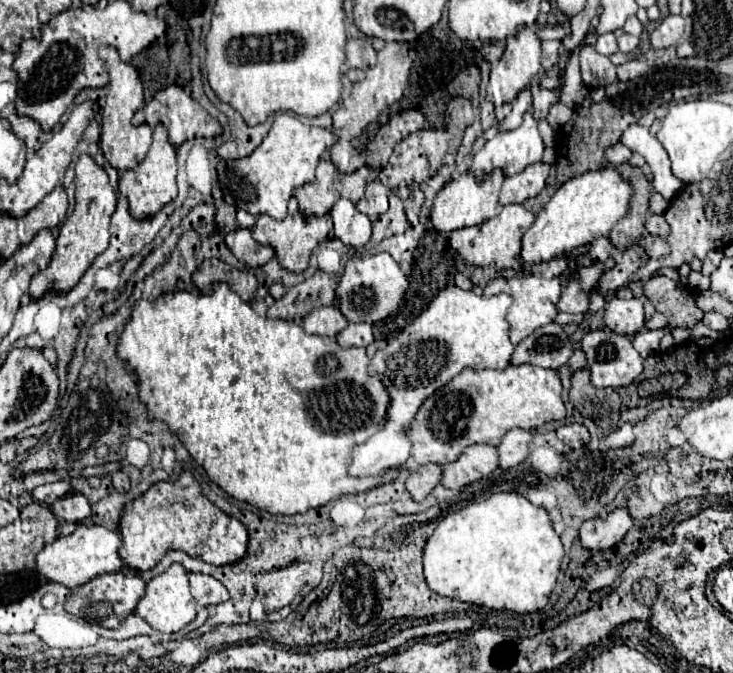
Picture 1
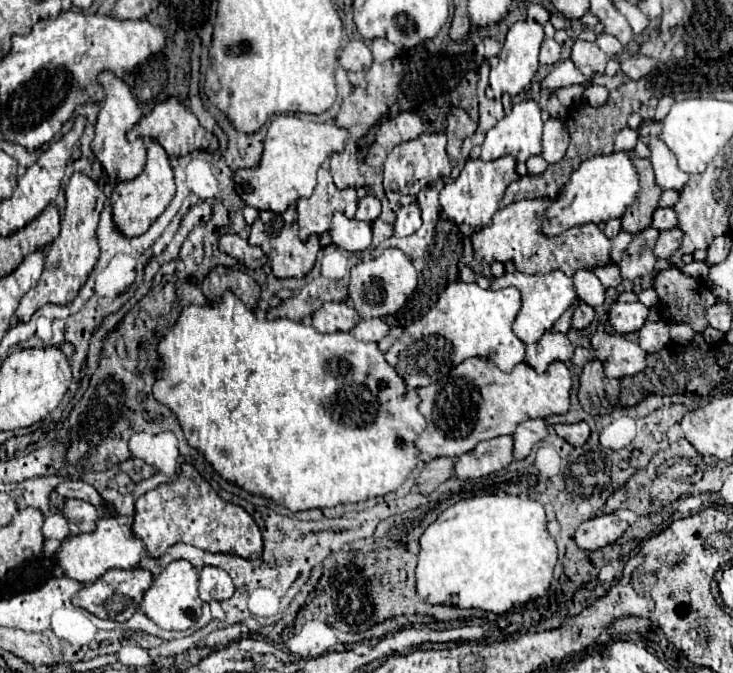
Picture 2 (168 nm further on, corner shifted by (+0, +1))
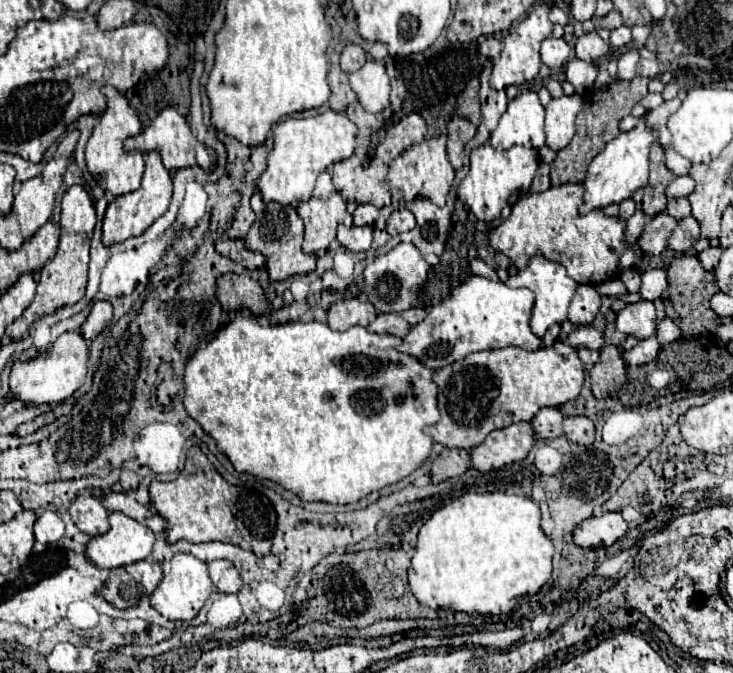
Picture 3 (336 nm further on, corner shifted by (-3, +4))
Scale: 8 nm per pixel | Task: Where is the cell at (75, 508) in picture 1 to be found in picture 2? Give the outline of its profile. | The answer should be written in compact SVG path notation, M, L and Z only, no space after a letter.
M66 500L62 514L68 518L68 522L76 524L80 528L80 532L92 532L96 528L96 520L98 520L98 510L84 500Z

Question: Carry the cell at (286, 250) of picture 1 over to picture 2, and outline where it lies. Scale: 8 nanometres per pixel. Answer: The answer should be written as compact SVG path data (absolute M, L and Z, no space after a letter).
M294 204L282 214L260 212L256 222L252 224L248 242L252 246L260 246L268 254L268 258L272 260L272 274L278 278L304 278L312 270L312 266L316 262L316 252L320 250L320 236L312 234L306 242L300 240Z

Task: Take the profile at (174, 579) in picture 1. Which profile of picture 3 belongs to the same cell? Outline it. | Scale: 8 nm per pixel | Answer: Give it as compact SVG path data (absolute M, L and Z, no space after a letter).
M177 553L167 571L165 571L165 577L161 579L161 583L157 585L157 589L153 591L151 595L151 605L167 619L173 619L173 621L189 621L193 619L199 609L203 607L203 603L209 599L209 595L215 591L213 587L213 581L209 577L209 571L207 571L207 565L203 561L199 561L197 557L189 555L189 553Z

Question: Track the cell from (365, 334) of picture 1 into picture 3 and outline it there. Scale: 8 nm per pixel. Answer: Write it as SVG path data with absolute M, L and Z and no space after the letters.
M379 313L377 319L367 325L367 329L373 333L387 333L387 335L405 337L411 331L411 325L397 313Z

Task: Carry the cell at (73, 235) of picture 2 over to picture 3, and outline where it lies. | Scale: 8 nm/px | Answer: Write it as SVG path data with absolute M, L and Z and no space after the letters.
M73 185L67 189L63 201L61 201L61 221L59 221L59 249L57 255L39 271L39 283L37 283L37 293L33 303L25 309L25 313L13 321L7 327L7 337L13 341L25 339L29 335L29 327L37 317L51 315L59 307L65 305L75 305L83 295L85 295L85 285L87 285L87 265L89 265L89 241L93 235L95 227L95 205L87 191L81 185Z

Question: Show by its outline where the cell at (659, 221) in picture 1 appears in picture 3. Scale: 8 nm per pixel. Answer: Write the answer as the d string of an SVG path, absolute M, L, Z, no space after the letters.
M681 197L681 199L669 199L667 213L673 215L675 219L689 217L691 215L691 203L689 203L689 199L685 199L685 197Z

